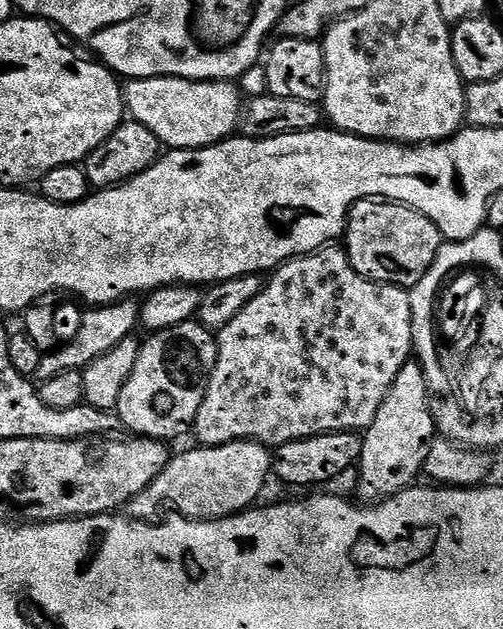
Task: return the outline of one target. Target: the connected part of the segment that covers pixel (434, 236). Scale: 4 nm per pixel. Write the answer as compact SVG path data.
M370 199L354 205L343 234L343 248L359 275L369 281L398 285L407 290L417 285L423 275L427 275L442 244L439 227L435 227L427 215L409 205L384 199Z

